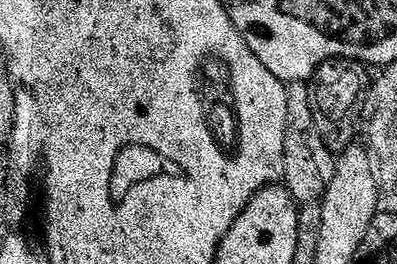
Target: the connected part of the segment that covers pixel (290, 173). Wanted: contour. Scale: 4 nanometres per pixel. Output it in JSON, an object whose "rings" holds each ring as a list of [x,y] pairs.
{"rings":[[[286,83],[284,84],[288,94],[288,124],[286,125],[286,137],[284,138],[284,178],[283,186],[288,188],[297,204],[319,204],[324,198],[330,181],[334,181],[334,169],[336,168],[336,156],[322,145],[322,137],[314,129],[312,110],[308,100],[309,84]]]}

